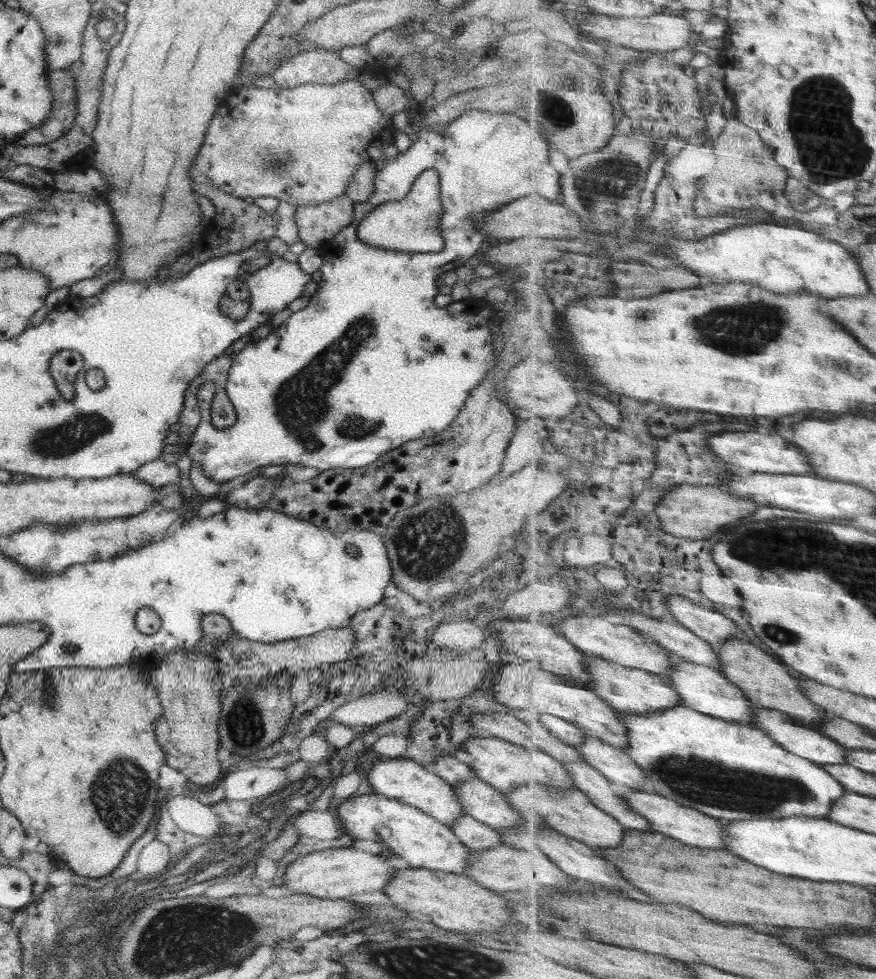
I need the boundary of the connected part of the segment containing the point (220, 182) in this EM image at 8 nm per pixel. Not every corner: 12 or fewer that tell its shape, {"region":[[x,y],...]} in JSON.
{"region":[[355,78],[240,87],[194,159],[295,207],[382,164],[394,126]]}

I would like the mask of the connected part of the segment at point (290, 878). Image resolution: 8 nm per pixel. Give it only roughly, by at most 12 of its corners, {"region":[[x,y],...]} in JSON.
{"region":[[353,848],[293,860],[281,886],[346,898],[383,892],[398,870],[389,854]]}

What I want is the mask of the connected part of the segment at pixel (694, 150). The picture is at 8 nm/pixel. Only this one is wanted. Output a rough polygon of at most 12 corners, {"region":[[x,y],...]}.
{"region":[[714,142],[688,144],[664,168],[678,181],[706,176],[716,164]]}

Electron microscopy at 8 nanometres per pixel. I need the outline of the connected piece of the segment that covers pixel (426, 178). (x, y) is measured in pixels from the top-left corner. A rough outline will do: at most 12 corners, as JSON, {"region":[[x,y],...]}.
{"region":[[438,173],[361,219],[369,245],[440,252]]}

